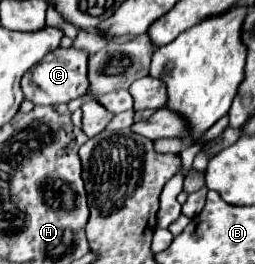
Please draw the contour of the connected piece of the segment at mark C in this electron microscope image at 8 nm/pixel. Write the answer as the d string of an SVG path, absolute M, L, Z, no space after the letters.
M57 48L49 52L37 66L33 66L21 82L23 94L33 104L63 104L75 98L81 98L89 92L89 78L87 78L87 50L81 48Z

